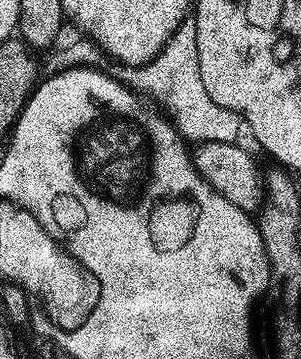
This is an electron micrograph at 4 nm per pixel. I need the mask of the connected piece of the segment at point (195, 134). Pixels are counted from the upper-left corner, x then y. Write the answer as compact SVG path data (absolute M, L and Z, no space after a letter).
M194 21L180 22L179 27L171 33L170 40L164 44L162 50L150 62L144 62L142 66L132 69L129 74L131 75L126 75L125 78L127 85L137 92L142 92L152 103L162 107L169 115L171 123L178 130L179 135L188 143L229 144L240 141L241 119L239 114L229 108L221 108L213 100L213 96L209 96L209 92L205 92L205 84L201 80L201 64L197 60L197 28Z

